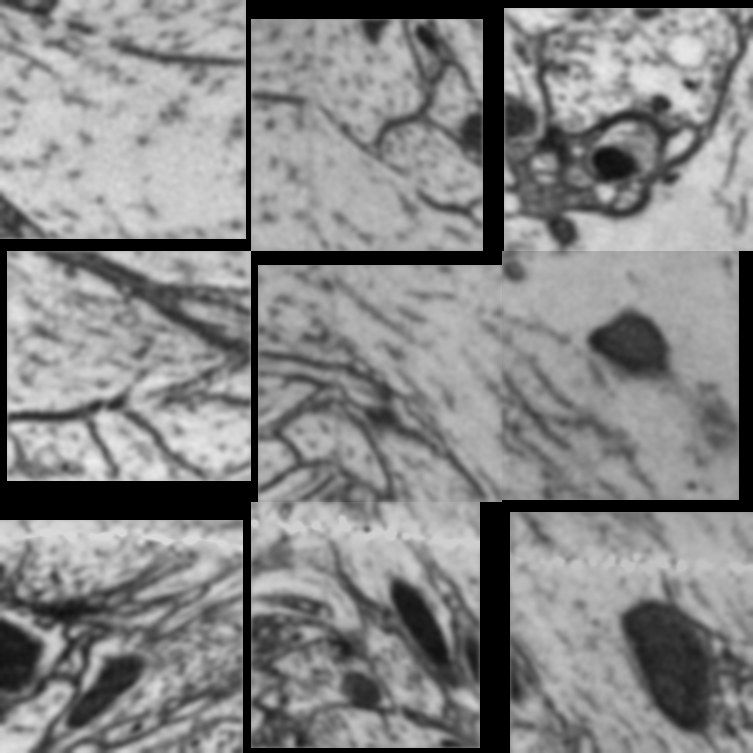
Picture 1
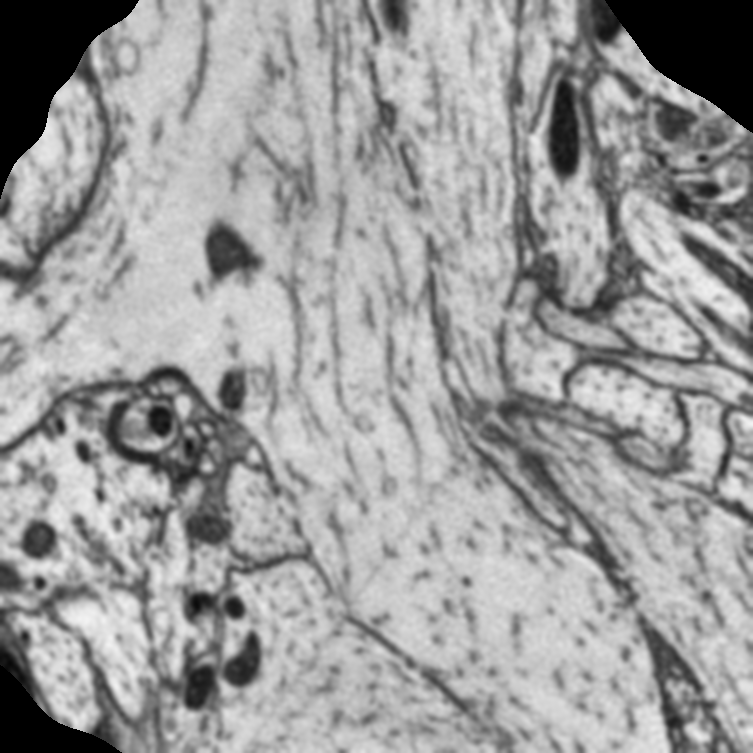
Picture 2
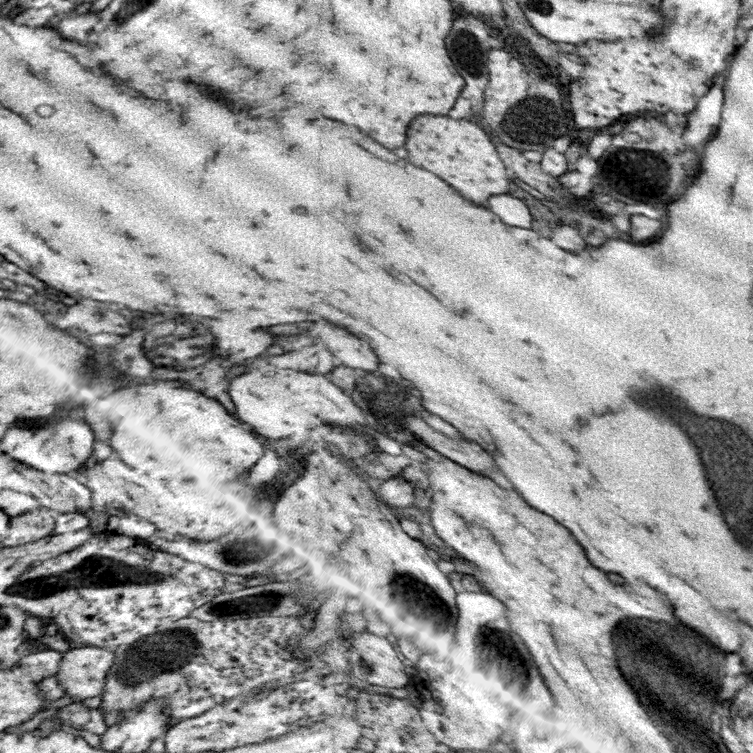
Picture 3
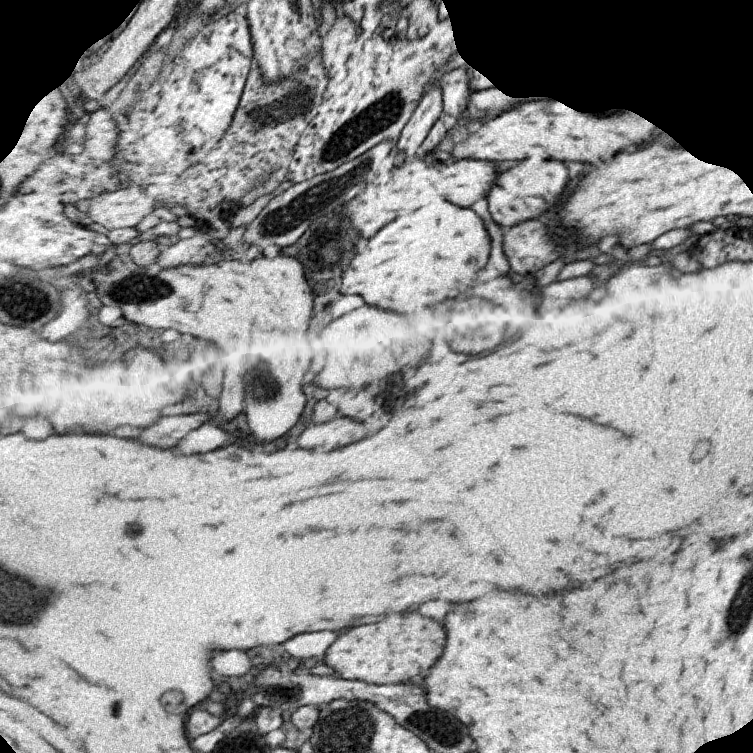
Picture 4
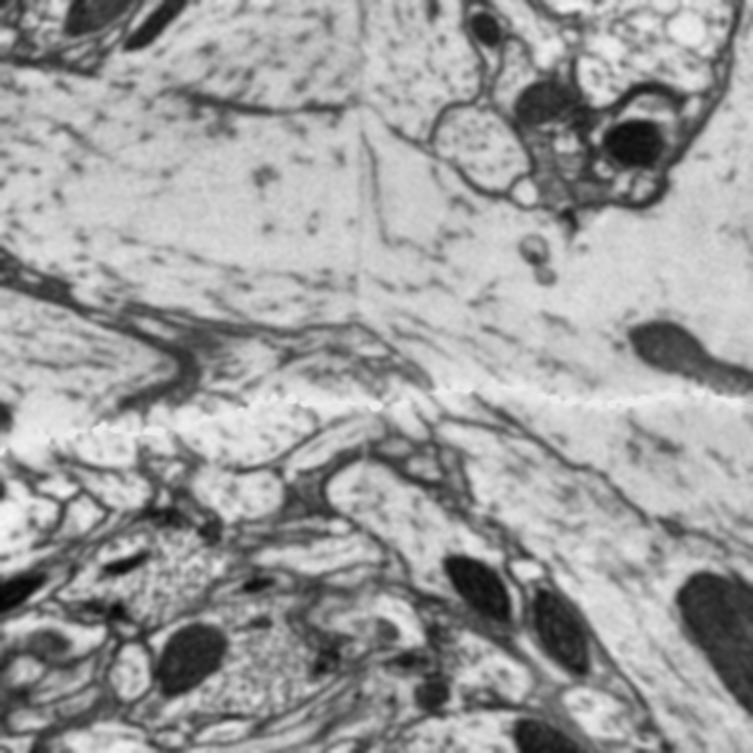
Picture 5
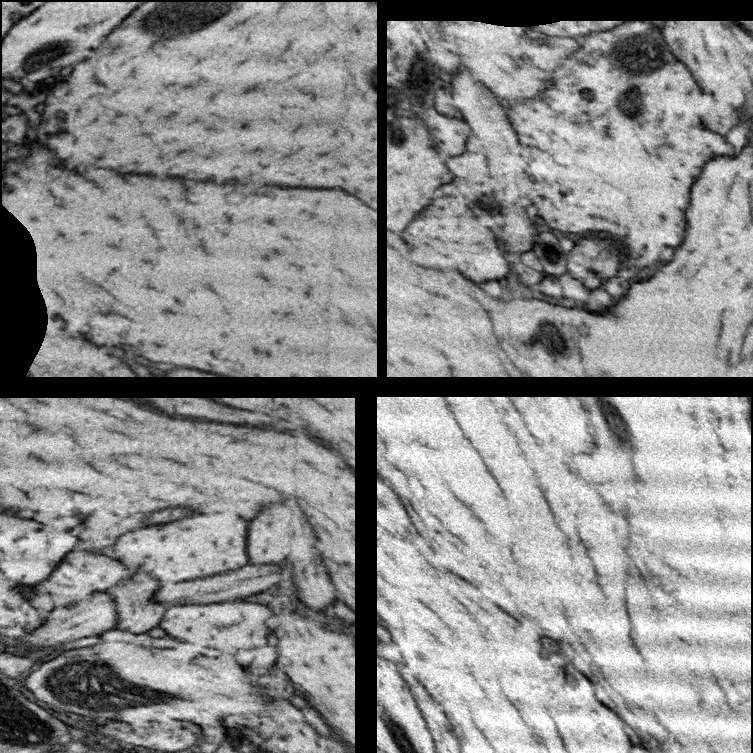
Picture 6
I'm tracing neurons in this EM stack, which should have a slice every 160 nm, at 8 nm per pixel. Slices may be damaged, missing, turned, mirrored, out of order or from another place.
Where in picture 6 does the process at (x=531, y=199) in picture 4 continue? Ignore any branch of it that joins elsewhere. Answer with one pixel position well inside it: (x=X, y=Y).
(x=26, y=555)

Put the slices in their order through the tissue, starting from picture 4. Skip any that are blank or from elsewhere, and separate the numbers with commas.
4, 3, 5, 1, 2, 6

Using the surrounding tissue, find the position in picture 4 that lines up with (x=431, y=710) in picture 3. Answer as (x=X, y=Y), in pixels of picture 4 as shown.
(x=70, y=203)

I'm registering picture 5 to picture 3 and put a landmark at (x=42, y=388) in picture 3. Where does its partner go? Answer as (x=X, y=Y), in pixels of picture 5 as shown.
(x=50, y=374)

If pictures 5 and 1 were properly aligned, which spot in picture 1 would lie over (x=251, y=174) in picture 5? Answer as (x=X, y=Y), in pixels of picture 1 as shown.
(x=215, y=116)

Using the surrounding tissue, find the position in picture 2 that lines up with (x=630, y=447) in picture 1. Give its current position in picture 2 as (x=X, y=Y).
(x=289, y=154)

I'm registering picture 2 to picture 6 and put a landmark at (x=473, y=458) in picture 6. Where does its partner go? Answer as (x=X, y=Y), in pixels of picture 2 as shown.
(x=361, y=323)

